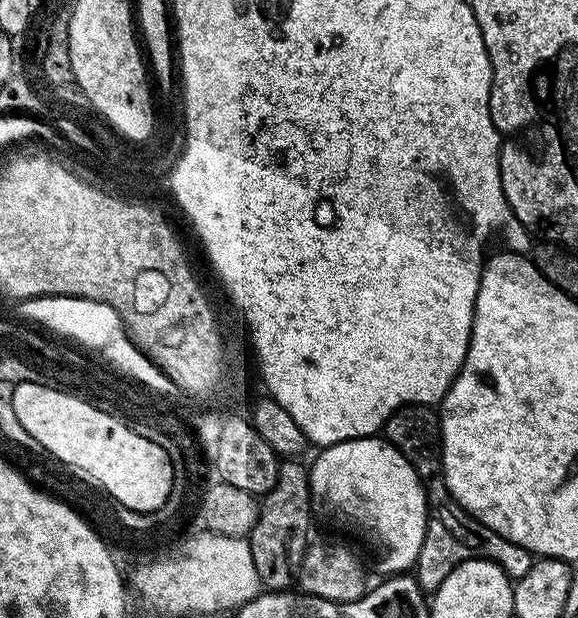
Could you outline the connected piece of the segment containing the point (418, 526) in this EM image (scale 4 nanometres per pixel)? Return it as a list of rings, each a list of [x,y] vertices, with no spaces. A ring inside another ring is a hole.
[[[379,435],[331,444],[310,464],[312,507],[376,551],[384,574],[404,574],[415,565],[428,525],[425,481],[392,443]]]

